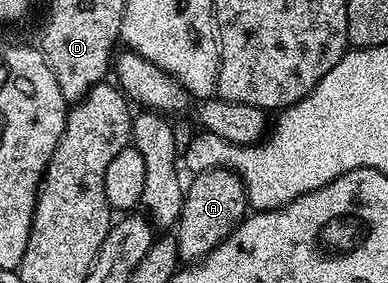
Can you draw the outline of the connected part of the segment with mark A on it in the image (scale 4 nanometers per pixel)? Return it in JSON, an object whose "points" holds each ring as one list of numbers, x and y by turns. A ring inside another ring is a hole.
{"points":[[210,169,194,174,190,179,191,185,189,181,183,194,181,215,173,233,178,260,183,263,194,263,212,253,249,213,243,181,232,169]]}

